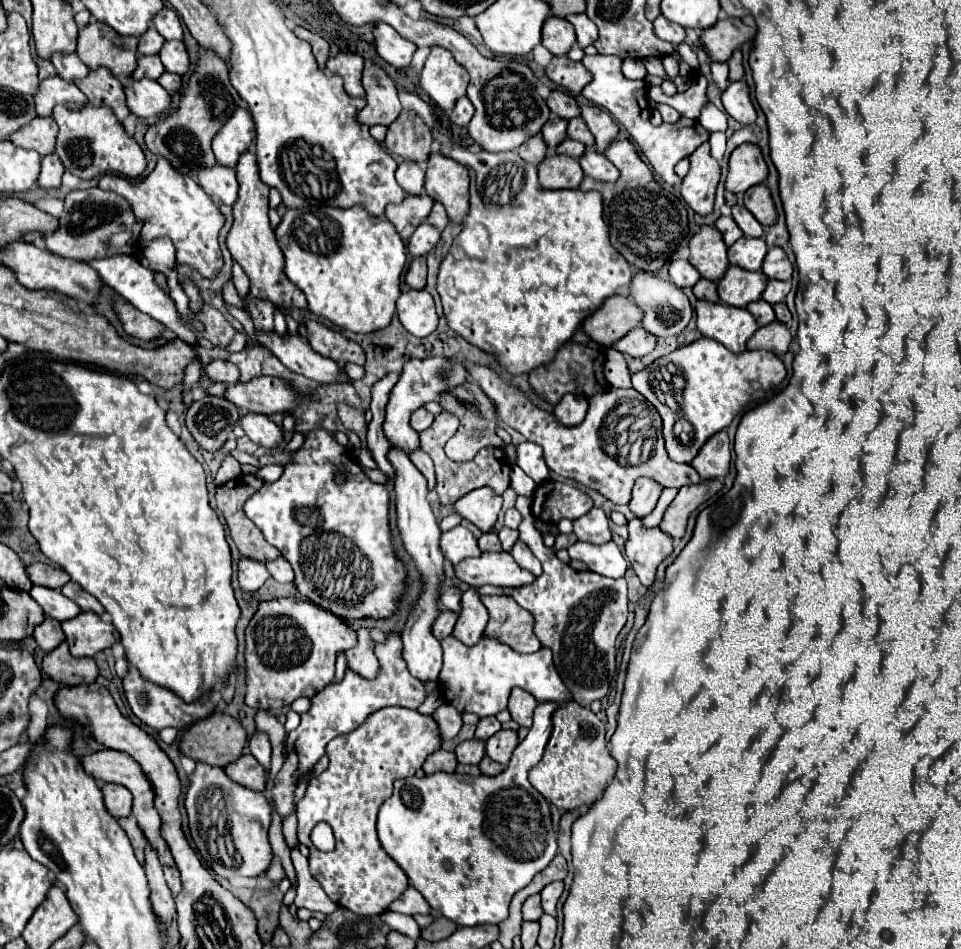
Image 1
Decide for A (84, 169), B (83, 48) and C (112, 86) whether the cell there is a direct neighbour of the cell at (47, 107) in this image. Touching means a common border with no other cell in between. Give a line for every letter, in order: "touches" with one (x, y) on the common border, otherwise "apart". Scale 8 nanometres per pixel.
A: touches (66, 107)
B: apart
C: touches (81, 91)

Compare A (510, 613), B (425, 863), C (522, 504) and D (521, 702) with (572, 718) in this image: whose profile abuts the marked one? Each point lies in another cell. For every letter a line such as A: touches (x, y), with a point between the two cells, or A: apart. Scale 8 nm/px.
A: apart
B: touches (540, 759)
C: touches (578, 704)
D: apart

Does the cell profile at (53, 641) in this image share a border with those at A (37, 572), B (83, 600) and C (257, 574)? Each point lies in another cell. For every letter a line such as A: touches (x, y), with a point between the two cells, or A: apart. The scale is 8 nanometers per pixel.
A: apart
B: apart
C: apart

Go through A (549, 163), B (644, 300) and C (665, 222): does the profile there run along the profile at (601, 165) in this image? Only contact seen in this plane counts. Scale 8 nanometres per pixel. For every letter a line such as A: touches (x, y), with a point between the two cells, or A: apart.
A: touches (580, 166)
B: apart
C: touches (602, 180)

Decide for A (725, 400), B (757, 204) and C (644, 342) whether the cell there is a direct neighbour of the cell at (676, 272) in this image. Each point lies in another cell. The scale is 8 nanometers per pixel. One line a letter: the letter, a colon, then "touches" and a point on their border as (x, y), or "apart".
A: apart
B: apart
C: apart

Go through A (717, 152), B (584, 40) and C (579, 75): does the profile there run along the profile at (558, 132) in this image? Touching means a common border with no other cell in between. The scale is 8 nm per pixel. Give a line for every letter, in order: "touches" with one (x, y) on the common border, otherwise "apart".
A: apart
B: apart
C: apart

